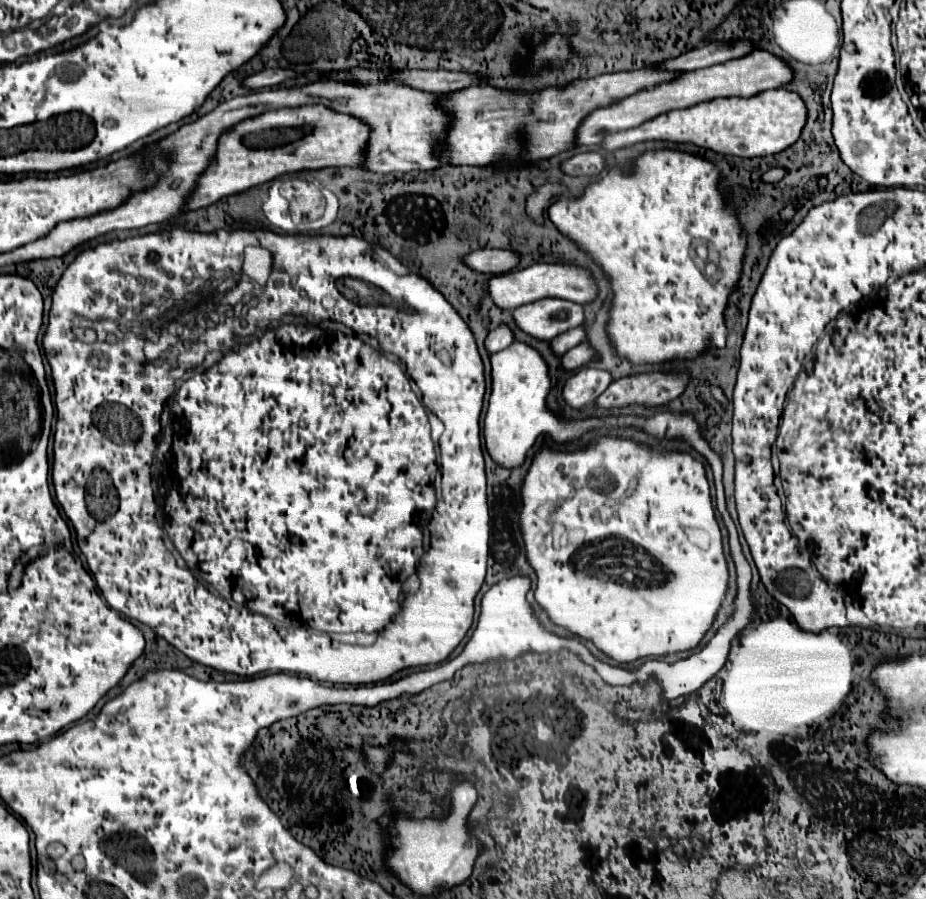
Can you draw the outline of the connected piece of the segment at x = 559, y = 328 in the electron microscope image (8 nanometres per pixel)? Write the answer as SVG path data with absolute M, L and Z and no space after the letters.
M542 298L516 308L514 318L530 336L552 340L584 322L584 306L562 298Z

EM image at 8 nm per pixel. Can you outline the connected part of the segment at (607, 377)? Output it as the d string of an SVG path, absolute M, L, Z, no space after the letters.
M582 368L564 386L564 398L572 408L582 408L588 402L594 402L612 382L612 374L606 370Z

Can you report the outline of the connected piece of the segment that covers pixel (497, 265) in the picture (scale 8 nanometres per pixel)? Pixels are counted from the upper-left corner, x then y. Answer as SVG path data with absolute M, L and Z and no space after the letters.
M476 250L466 258L468 266L474 266L474 270L486 272L486 274L502 274L508 270L514 270L520 262L520 254L516 250Z

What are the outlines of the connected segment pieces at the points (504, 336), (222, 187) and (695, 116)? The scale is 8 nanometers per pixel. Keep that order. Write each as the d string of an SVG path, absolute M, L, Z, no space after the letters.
M500 324L496 330L492 330L486 338L486 348L490 354L504 350L506 346L510 346L514 342L514 332L508 324Z
M300 106L290 110L274 110L256 120L242 122L220 138L218 154L212 166L198 180L188 202L188 210L210 206L224 196L270 182L282 174L326 168L326 166L360 166L364 162L364 146L368 130L362 122L328 110L324 106Z
M766 90L754 98L716 98L710 102L696 104L686 110L672 110L656 116L654 120L628 130L624 134L608 134L602 142L604 150L624 148L636 142L646 140L668 140L674 144L696 144L706 150L714 150L718 154L730 154L740 158L756 158L756 156L772 156L788 146L792 146L808 120L806 102L790 90Z

